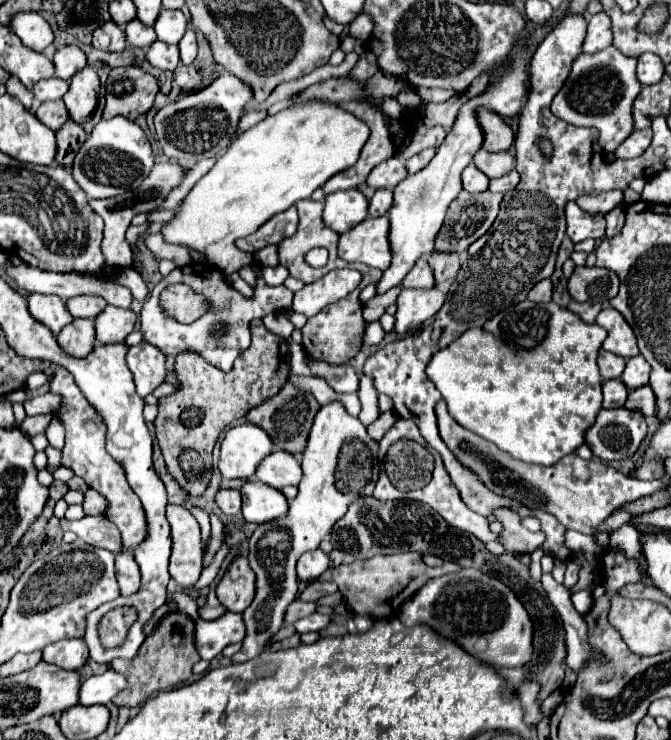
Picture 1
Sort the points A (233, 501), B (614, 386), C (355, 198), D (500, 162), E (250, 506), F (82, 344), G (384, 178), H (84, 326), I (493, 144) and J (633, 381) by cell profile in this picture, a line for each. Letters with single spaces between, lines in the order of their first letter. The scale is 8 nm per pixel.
A
B
C
D
E
F H
G
I
J

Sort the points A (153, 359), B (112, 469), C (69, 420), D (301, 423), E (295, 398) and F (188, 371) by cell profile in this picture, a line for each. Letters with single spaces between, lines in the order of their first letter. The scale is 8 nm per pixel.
A
B C
D E
F

